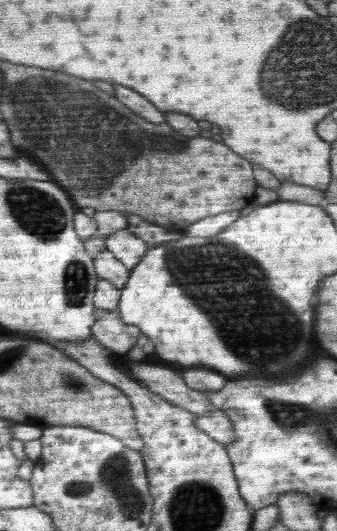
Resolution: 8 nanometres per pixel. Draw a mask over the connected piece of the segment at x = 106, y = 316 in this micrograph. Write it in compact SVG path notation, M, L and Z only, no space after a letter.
M96 308L94 314L95 323L91 326L91 336L111 350L114 355L126 356L136 344L141 330L134 325L124 325L117 310L107 311Z

